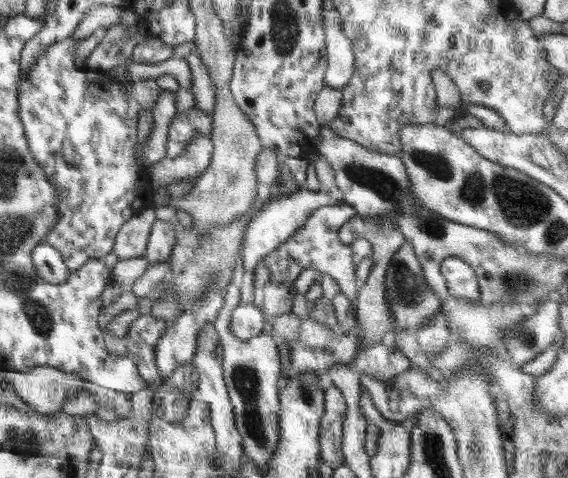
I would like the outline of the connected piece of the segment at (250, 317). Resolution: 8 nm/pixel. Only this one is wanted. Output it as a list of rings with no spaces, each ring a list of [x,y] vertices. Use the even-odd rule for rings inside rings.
[[[239,304],[231,316],[230,333],[242,341],[256,337],[264,329],[263,312],[254,304]]]

